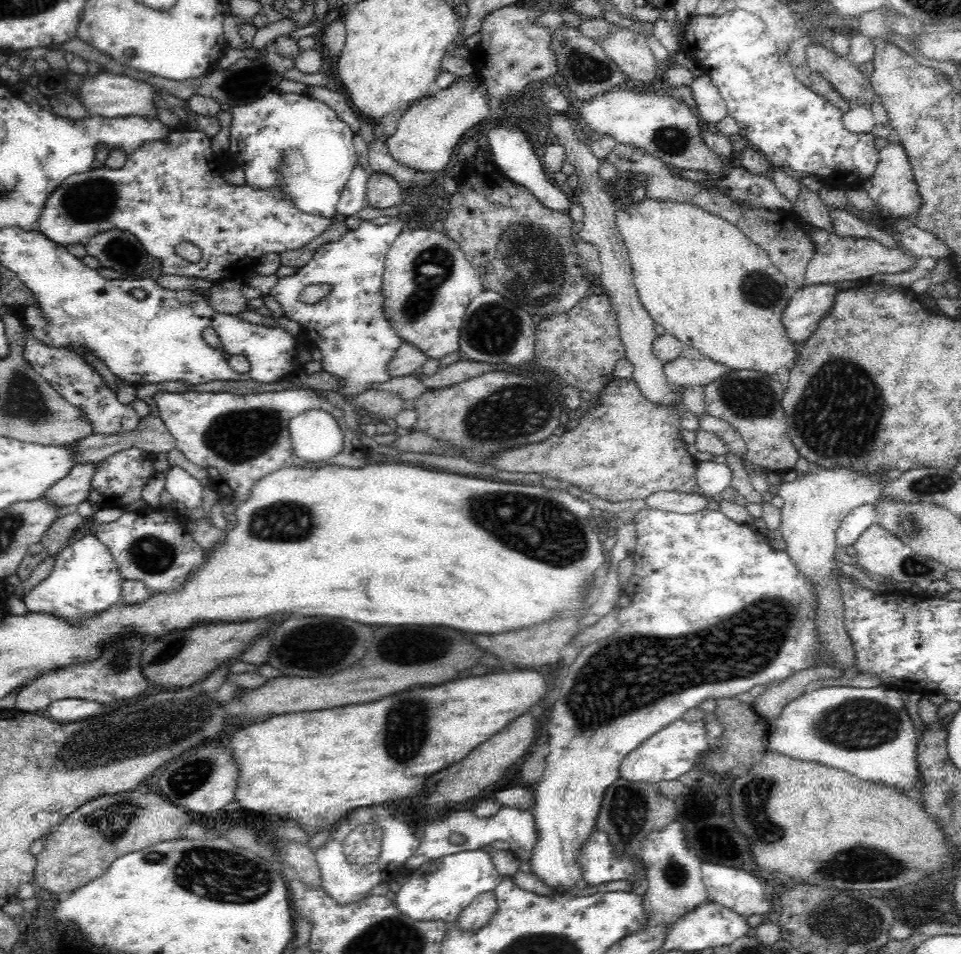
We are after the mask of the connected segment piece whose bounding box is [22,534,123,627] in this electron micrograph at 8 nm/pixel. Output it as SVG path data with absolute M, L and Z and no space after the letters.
M88 534L62 548L56 554L52 572L22 600L30 613L54 615L56 619L75 627L92 615L122 604L122 581L118 567L104 543L100 543L95 534Z

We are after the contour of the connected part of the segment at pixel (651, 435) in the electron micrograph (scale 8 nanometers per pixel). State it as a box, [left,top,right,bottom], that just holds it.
[491,378,700,502]

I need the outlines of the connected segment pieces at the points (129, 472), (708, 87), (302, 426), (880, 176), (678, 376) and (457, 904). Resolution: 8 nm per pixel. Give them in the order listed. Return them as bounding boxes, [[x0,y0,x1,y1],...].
[[86,446,157,509],[689,73,727,125],[288,410,342,462],[863,140,921,218],[663,357,730,388],[395,849,505,922]]

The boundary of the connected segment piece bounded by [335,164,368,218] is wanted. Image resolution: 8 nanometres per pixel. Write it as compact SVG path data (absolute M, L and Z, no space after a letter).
M360 165L352 171L344 192L340 195L336 206L336 214L350 217L360 212L364 206L367 206L367 186L368 172L362 169Z

